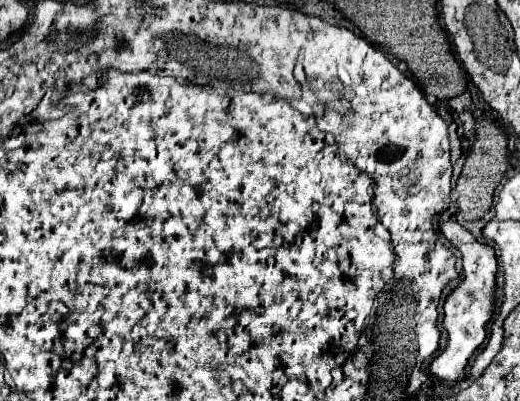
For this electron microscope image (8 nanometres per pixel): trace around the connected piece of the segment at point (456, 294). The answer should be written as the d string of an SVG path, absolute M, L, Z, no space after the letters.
M441 222L443 236L461 252L463 258L463 280L461 284L447 296L443 306L443 328L449 334L447 348L441 356L437 356L429 370L437 378L445 382L453 382L461 376L469 356L485 342L487 336L487 322L493 316L493 304L495 304L495 278L497 278L497 260L491 246L481 244L471 232L467 232L461 224L455 222Z

